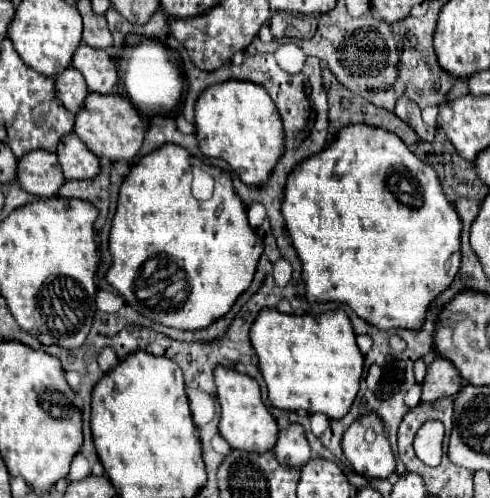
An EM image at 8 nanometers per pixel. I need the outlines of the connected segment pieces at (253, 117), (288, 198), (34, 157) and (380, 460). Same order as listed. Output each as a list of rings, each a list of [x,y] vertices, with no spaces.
[[[241,79],[221,81],[213,87],[207,87],[199,95],[195,103],[195,137],[199,143],[199,151],[205,157],[225,159],[245,185],[263,185],[279,159],[279,151],[283,151],[283,125],[275,103],[271,101],[265,87]]]
[[[365,123],[343,127],[321,153],[293,167],[281,213],[303,265],[307,299],[347,303],[379,329],[419,329],[429,303],[451,285],[461,263],[459,215],[447,201],[435,171],[419,161],[395,133]]]
[[[35,149],[17,161],[17,183],[33,195],[53,197],[63,181],[65,179],[55,153]]]
[[[371,411],[359,415],[341,439],[343,453],[353,469],[367,477],[389,477],[395,471],[395,459],[391,445],[385,437],[383,419]]]

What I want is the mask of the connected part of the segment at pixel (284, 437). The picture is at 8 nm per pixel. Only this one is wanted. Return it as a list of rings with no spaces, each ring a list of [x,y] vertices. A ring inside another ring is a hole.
[[[291,423],[287,429],[281,429],[273,453],[279,459],[279,463],[287,467],[301,467],[311,457],[311,449],[307,445],[303,427],[299,423]]]

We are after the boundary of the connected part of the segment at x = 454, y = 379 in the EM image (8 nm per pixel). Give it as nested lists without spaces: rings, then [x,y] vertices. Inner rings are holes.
[[[443,357],[433,359],[433,363],[427,365],[425,381],[421,383],[421,401],[435,401],[441,397],[453,397],[459,393],[463,385],[463,379],[459,371]]]

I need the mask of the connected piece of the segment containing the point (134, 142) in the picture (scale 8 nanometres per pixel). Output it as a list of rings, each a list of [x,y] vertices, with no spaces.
[[[89,91],[83,107],[75,113],[73,133],[101,159],[131,161],[137,155],[137,151],[141,149],[145,127],[139,119],[137,109],[131,105],[129,99],[115,95],[115,93],[101,95],[101,93]]]

